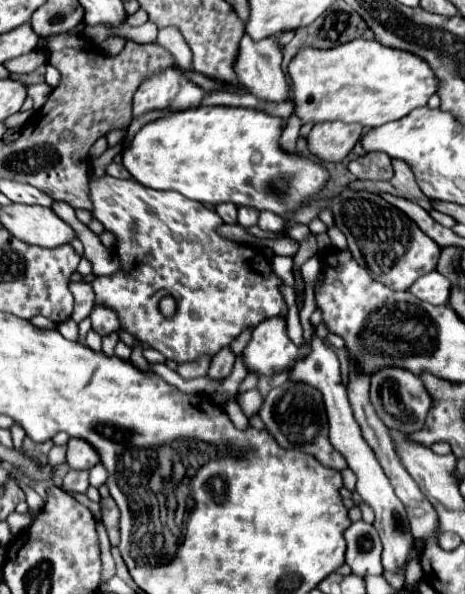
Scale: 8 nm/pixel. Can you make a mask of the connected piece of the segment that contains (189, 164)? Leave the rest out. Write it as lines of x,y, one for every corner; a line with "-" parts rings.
202,105
196,109
172,113
146,123
122,155
122,165
132,173
132,177
158,191
178,191
186,199
218,205
234,203
238,207
252,207
256,211
272,211
274,215
288,217
290,211
302,207
310,197
320,193
330,173
314,157
304,157
298,151
288,153
280,145
284,131
284,119
268,115
258,109
246,107
226,107
226,105

